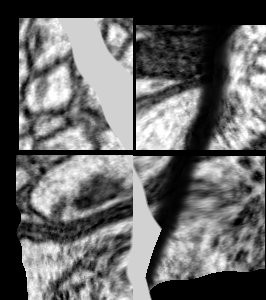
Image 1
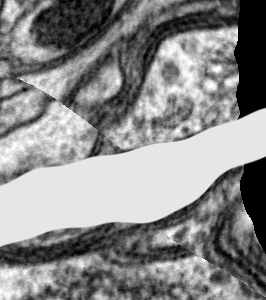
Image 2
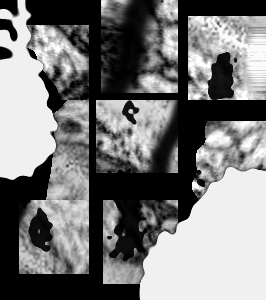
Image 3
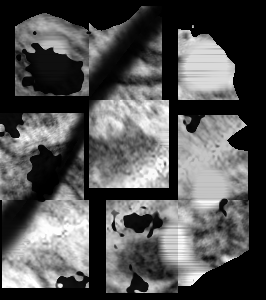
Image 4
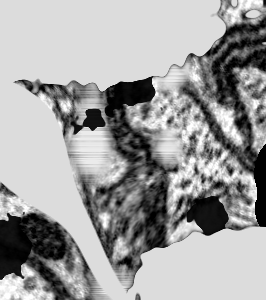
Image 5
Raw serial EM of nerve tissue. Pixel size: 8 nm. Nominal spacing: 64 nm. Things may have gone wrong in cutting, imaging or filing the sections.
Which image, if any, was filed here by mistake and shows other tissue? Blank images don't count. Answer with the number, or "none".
none

